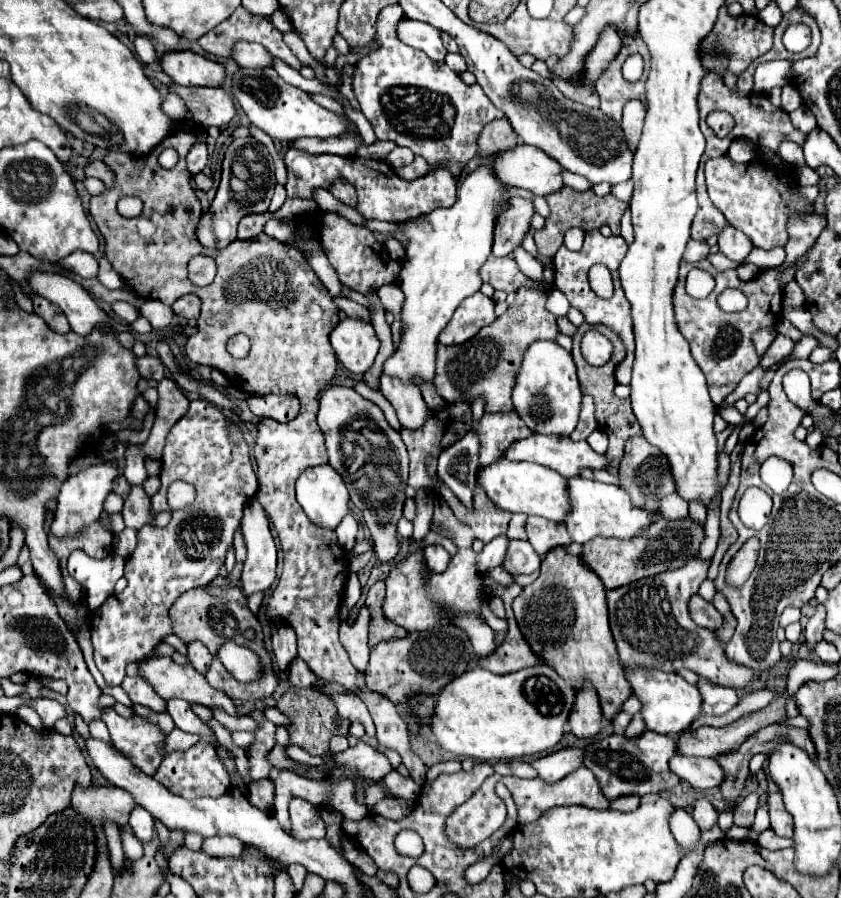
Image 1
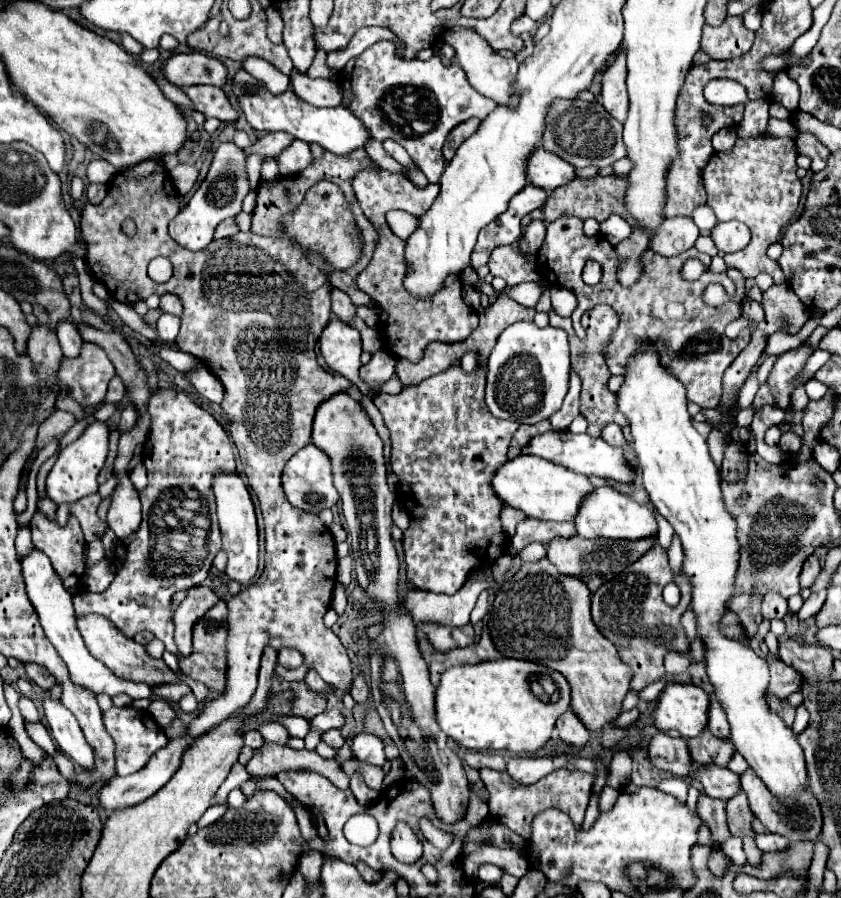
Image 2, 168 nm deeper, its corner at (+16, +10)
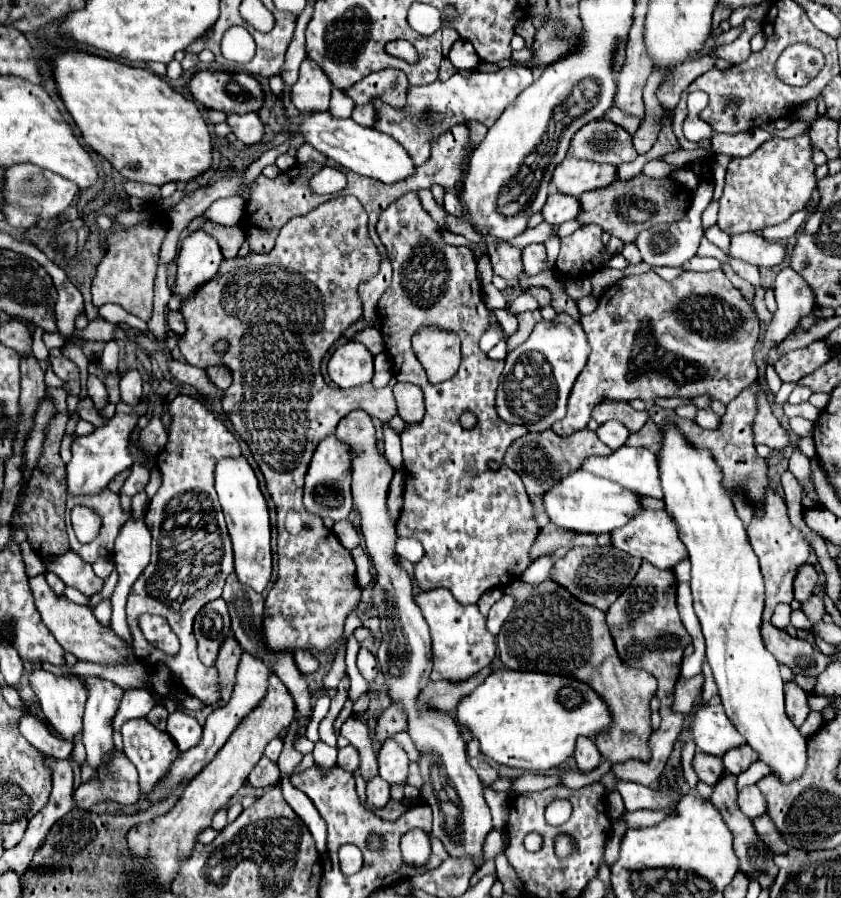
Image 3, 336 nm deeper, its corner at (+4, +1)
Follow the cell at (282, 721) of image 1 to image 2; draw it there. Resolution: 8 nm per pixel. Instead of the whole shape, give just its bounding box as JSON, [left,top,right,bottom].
[276,716,310,738]

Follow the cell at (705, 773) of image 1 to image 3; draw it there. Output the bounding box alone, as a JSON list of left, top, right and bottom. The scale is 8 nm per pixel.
[738,785,768,819]

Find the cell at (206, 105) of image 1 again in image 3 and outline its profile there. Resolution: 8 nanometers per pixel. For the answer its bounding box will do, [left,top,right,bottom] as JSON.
[228,113,264,145]

